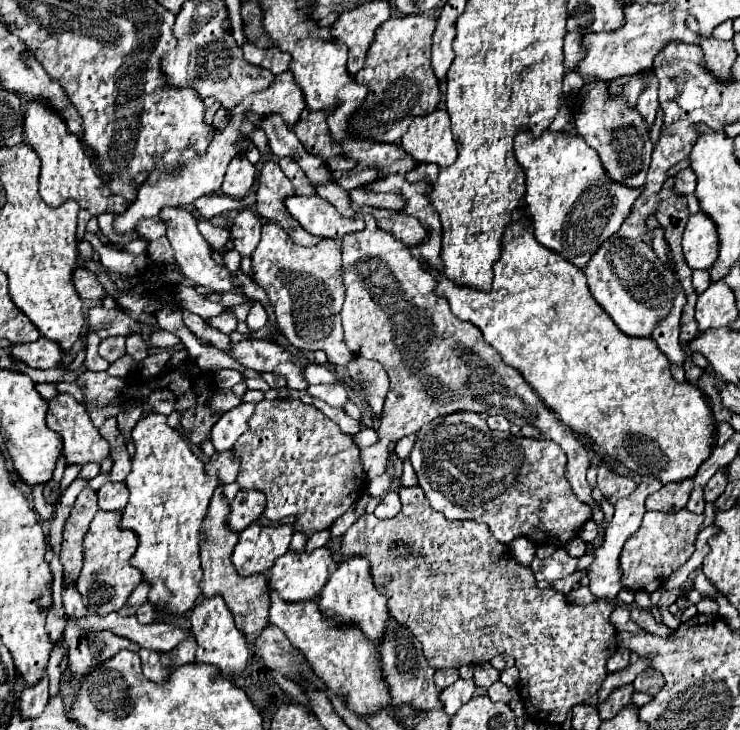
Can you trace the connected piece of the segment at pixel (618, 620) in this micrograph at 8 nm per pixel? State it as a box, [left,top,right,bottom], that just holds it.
[612,607,642,633]

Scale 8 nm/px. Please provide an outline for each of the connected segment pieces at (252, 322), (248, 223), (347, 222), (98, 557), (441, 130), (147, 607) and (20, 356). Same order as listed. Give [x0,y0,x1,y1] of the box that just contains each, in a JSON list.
[[246,301,268,331],[230,211,262,257],[286,195,366,239],[76,511,142,615],[402,109,458,167],[136,601,156,623],[10,337,62,369]]

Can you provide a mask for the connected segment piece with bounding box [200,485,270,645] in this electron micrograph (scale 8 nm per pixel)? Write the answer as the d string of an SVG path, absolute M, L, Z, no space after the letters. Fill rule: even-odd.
M220 485L214 493L208 517L206 517L204 527L202 527L202 533L206 535L206 539L200 545L200 559L202 559L202 571L204 571L204 577L200 581L200 589L202 589L204 597L220 595L224 599L226 607L234 615L236 627L242 631L248 645L254 645L254 641L260 637L258 633L262 633L268 625L270 597L266 593L266 577L260 573L250 575L250 577L240 577L236 573L230 557L232 557L232 549L238 541L238 533L228 529L226 517L228 517L228 501L222 497L222 485Z

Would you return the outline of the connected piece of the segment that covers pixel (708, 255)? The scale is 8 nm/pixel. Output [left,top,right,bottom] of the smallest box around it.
[682,213,718,269]

